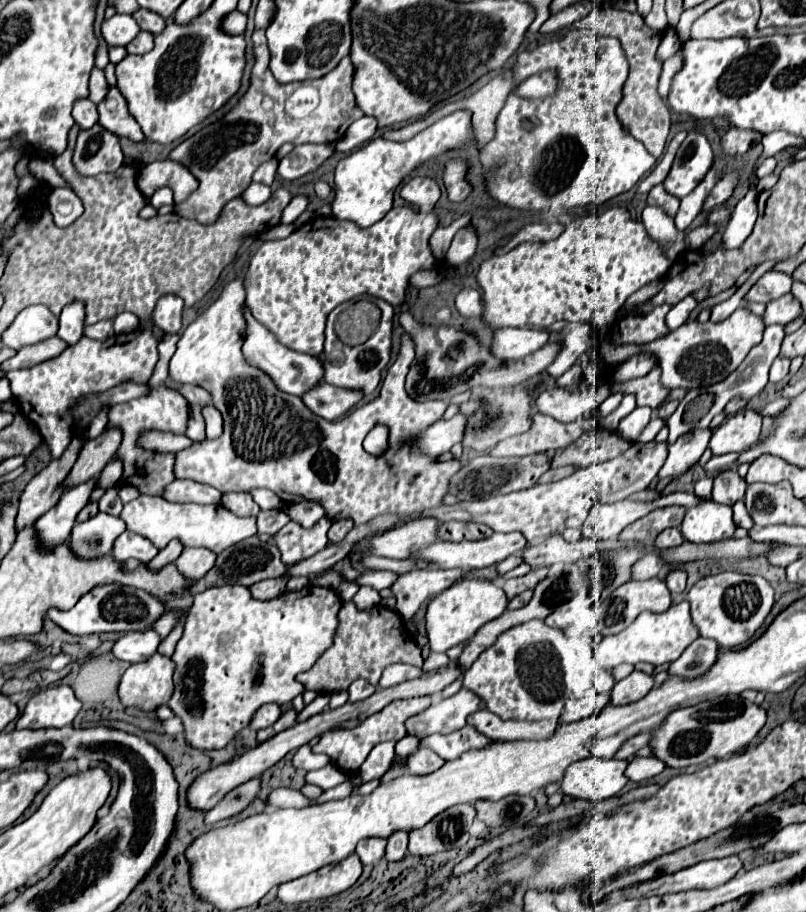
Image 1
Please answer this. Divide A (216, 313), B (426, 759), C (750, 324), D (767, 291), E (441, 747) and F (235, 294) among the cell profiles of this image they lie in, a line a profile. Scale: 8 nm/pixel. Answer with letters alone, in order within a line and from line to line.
A F
B
C
D
E

